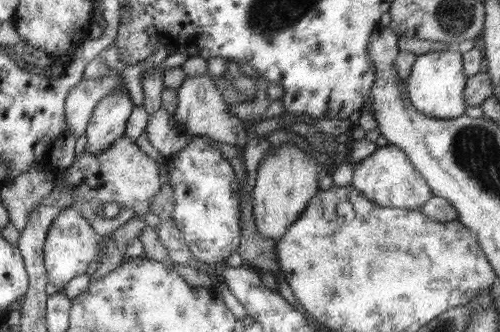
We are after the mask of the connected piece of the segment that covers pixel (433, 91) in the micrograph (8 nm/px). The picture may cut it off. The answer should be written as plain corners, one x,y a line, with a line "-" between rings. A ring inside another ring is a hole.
452,47
416,56
409,80
407,80
406,90
419,112
423,112
429,118
451,120
451,118
465,115
466,104
463,99
463,90
465,90
467,78
462,63
462,54
456,47

